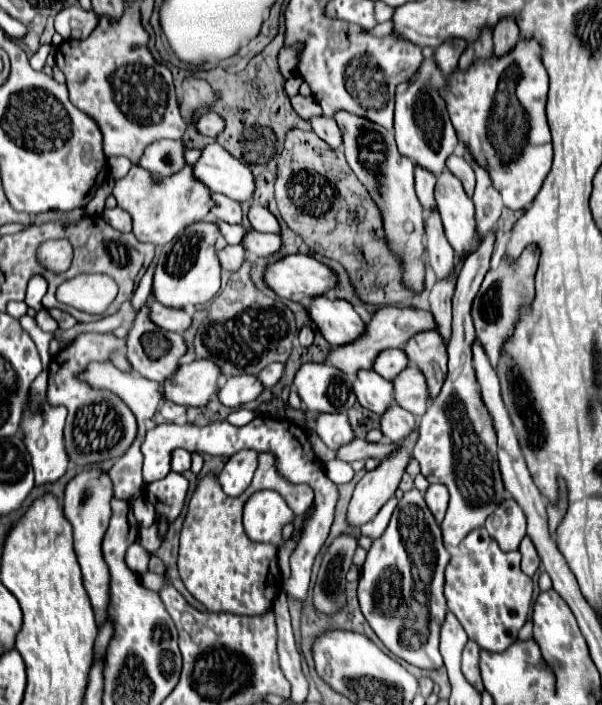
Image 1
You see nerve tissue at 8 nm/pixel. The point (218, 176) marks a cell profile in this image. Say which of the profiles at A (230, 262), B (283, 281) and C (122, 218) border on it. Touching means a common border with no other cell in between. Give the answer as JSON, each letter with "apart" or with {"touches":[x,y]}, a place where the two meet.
{"A":"apart","B":"apart","C":"apart"}

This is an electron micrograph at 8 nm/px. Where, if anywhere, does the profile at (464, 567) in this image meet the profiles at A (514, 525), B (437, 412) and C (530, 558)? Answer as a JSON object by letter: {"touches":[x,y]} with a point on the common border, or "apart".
{"A":{"touches":[497,543]},"B":{"touches":[467,535]},"C":{"touches":[521,567]}}

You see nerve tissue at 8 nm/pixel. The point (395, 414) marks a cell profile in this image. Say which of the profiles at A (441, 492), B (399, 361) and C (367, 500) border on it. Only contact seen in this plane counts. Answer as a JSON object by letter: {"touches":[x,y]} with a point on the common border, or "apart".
{"A":"apart","B":"apart","C":{"touches":[408,436]}}

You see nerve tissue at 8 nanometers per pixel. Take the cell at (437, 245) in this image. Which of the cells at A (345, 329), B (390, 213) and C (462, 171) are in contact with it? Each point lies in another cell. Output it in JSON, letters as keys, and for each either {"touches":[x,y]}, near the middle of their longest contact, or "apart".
{"A":"apart","B":{"touches":[424,238]},"C":"apart"}

